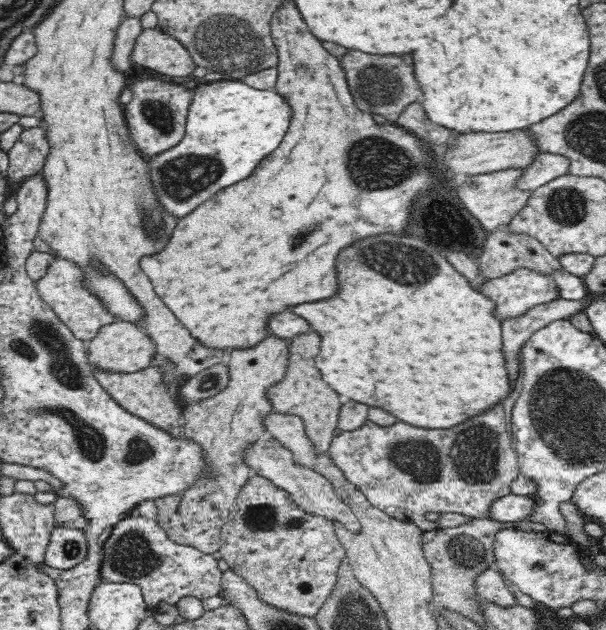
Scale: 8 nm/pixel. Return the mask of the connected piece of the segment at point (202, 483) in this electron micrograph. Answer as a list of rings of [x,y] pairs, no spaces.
[[[268,335],[251,349],[232,350],[227,387],[209,399],[182,407],[182,429],[186,439],[201,448],[204,468],[193,485],[181,493],[178,514],[157,518],[158,526],[173,543],[194,547],[207,555],[219,551],[222,542],[219,530],[229,522],[239,492],[252,474],[243,463],[243,449],[268,435],[265,417],[273,409],[266,398],[266,389],[277,383],[287,369],[289,342]]]

